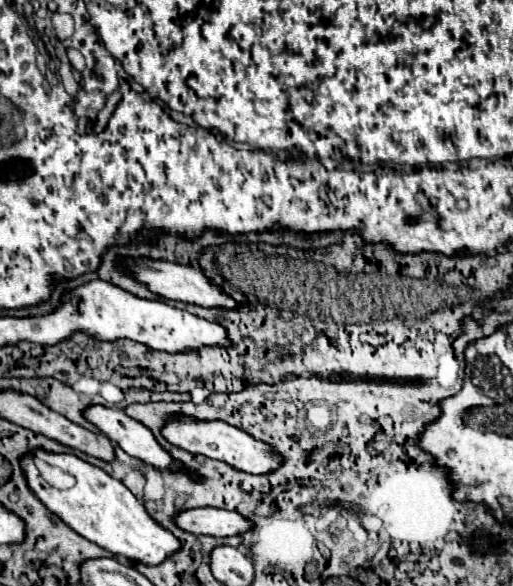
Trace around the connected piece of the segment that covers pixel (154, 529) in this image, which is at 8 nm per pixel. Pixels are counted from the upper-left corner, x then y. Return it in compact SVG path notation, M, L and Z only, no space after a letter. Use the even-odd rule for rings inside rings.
M35 448L33 452L27 452L19 458L21 472L27 480L29 490L43 502L47 510L51 510L55 516L59 516L69 528L73 528L77 534L83 538L99 544L101 548L109 550L111 554L125 556L129 560L137 560L143 564L161 564L165 556L177 552L181 546L179 540L159 524L151 520L151 516L145 512L143 504L137 502L137 498L113 476L103 472L101 468L73 456L73 454L57 454L57 452L47 452L43 448ZM37 464L49 464L59 470L65 470L75 478L75 486L67 490L59 490L51 486L39 472Z

